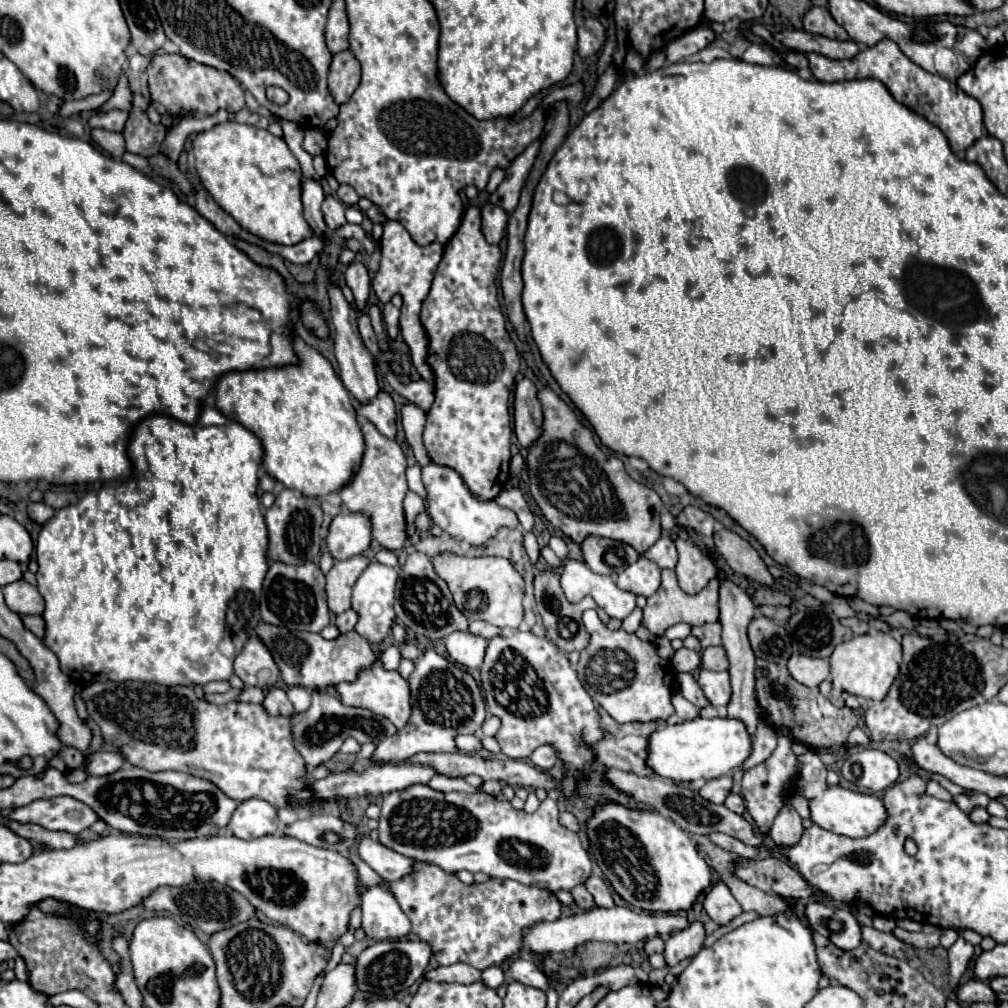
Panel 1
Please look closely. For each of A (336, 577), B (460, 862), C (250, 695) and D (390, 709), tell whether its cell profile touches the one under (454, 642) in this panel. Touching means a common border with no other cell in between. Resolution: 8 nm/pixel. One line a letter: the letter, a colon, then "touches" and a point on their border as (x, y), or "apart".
A: apart
B: apart
C: apart
D: apart

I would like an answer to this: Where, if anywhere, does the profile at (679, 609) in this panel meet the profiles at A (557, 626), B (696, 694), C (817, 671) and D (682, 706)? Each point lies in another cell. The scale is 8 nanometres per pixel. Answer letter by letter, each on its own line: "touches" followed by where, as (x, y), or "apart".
A: apart
B: apart
C: apart
D: apart

